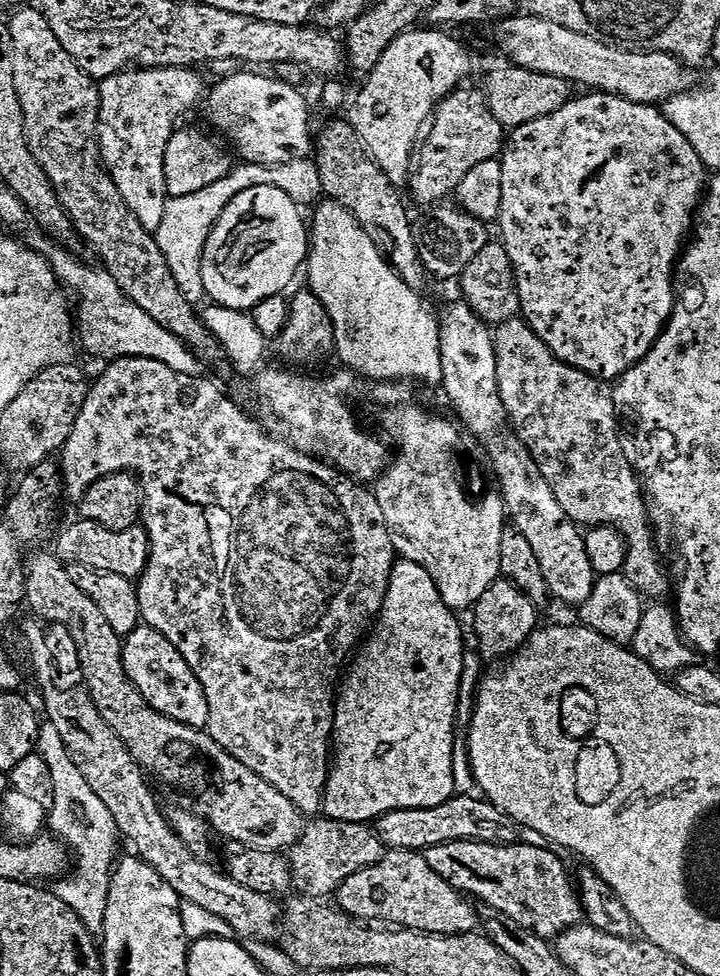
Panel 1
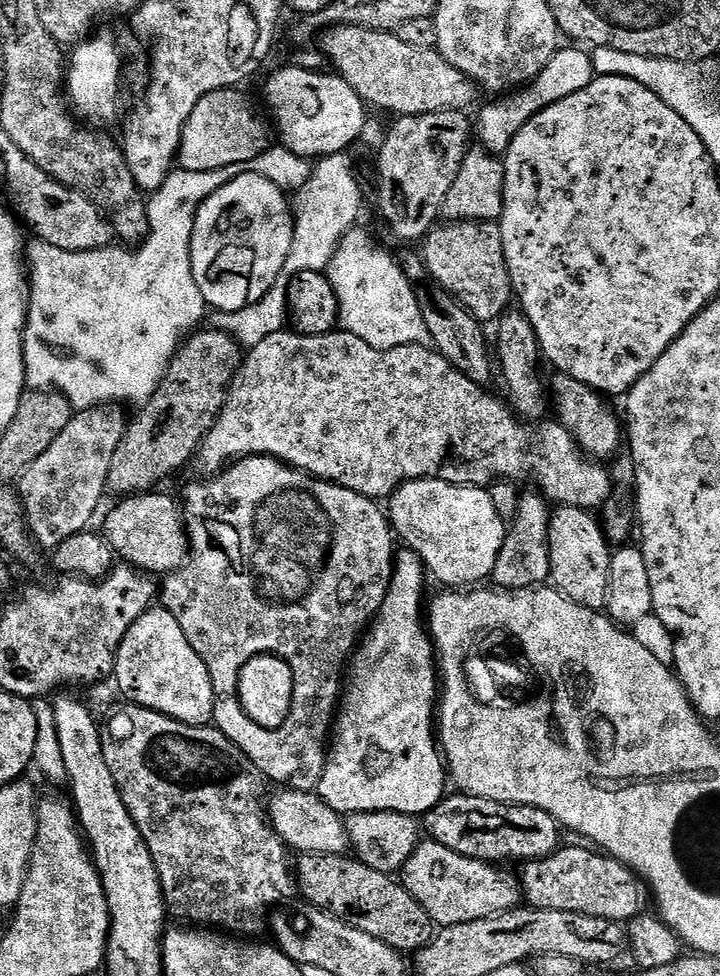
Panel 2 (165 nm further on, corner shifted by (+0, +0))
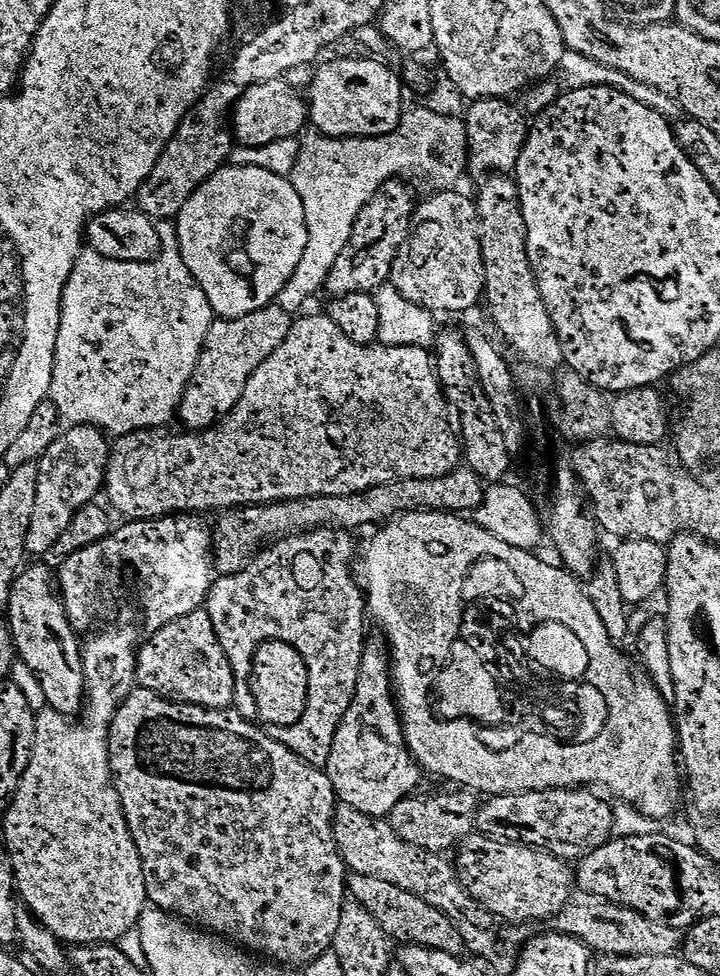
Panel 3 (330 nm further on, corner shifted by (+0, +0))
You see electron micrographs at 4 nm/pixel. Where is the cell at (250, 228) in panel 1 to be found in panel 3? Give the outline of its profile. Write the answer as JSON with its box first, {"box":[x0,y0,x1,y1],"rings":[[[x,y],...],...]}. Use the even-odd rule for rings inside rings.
{"box":[174,163,308,320],"rings":[[[241,163],[238,166],[240,168],[232,167],[233,166],[225,166],[221,168],[219,172],[215,172],[215,174],[192,195],[190,202],[186,202],[186,206],[182,206],[180,215],[175,217],[174,220],[176,226],[174,239],[180,244],[182,258],[190,270],[190,274],[198,282],[198,286],[202,286],[202,290],[210,302],[213,313],[221,320],[233,320],[234,318],[249,316],[250,314],[254,314],[254,310],[262,310],[273,303],[273,301],[279,297],[280,291],[286,286],[286,282],[288,282],[294,274],[294,270],[298,268],[298,262],[302,260],[302,250],[306,248],[306,238],[308,237],[306,214],[305,211],[302,210],[302,198],[298,198],[298,190],[294,190],[294,186],[289,177],[279,176],[256,164]]]}

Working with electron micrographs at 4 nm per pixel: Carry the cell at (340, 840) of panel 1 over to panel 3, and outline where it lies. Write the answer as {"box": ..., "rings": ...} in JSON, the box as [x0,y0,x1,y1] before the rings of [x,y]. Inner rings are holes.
{"box":[390,791,478,854],"rings":[[[452,791],[456,792],[440,792],[437,796],[413,794],[407,796],[402,802],[398,802],[398,806],[394,806],[394,810],[390,814],[394,834],[398,834],[398,838],[402,838],[422,850],[444,854],[455,849],[460,841],[473,835],[478,800],[471,791]]]}

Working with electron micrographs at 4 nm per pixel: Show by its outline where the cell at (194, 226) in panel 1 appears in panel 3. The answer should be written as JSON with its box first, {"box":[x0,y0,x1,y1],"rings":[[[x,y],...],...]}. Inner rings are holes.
{"box":[50,222,214,438],"rings":[[[172,222],[157,223],[156,229],[161,238],[168,238],[160,245],[159,253],[152,260],[144,262],[122,262],[121,260],[107,260],[102,254],[91,250],[81,251],[76,258],[76,265],[70,274],[70,278],[64,287],[62,294],[62,310],[60,311],[60,329],[56,342],[56,353],[54,354],[54,368],[52,370],[52,391],[50,399],[60,411],[61,417],[69,425],[92,424],[95,428],[119,438],[137,432],[154,428],[163,429],[168,419],[177,415],[182,402],[184,388],[190,382],[194,374],[194,366],[200,357],[200,351],[204,348],[204,339],[208,333],[208,327],[212,325],[214,313],[202,286],[190,274],[186,262],[180,253],[180,244],[172,237],[176,235],[176,226]]]}

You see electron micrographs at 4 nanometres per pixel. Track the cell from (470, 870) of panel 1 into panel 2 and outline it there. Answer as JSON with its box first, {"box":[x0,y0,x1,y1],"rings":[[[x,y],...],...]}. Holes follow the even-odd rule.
{"box":[522,846,646,922],"rings":[[[564,846],[541,860],[527,861],[522,871],[522,892],[527,903],[534,908],[566,910],[621,922],[641,915],[645,911],[646,888],[640,877],[620,860],[588,848]]]}

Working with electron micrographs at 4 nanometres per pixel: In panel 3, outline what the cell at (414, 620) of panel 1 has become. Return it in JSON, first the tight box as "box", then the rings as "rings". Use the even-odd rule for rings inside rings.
{"box":[326,635,422,818],"rings":[[[369,635],[364,645],[356,692],[336,731],[326,771],[340,804],[348,804],[373,818],[384,818],[398,802],[419,789],[416,787],[420,784],[422,769],[408,749],[404,727],[400,725],[388,641],[383,635],[375,635]]]}

